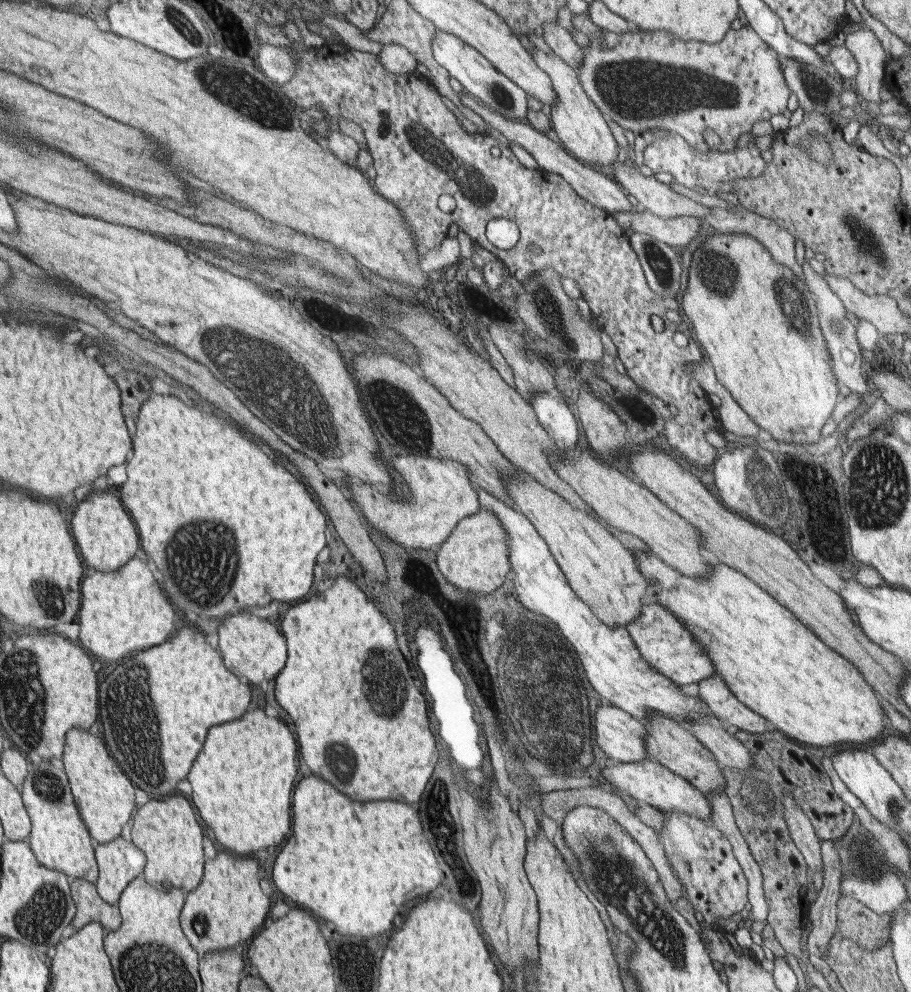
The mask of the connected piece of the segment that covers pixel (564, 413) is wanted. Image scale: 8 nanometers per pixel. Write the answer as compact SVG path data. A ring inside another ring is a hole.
M556 390L554 394L549 392L535 395L530 406L537 414L541 426L565 452L574 452L578 448L580 430L576 424L576 416L564 404L564 398Z

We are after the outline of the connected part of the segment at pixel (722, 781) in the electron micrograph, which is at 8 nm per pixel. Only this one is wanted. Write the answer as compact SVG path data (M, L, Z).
M654 712L650 720L644 720L646 726L646 751L650 758L668 767L674 774L682 775L682 778L693 783L705 794L716 794L726 791L726 777L722 773L722 766L718 765L712 751L698 741L698 738L688 730L686 726L666 716L660 716L660 712Z

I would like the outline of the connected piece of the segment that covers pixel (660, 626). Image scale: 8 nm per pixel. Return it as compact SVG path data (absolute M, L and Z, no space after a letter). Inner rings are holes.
M655 601L642 608L642 616L634 622L630 622L626 628L630 637L637 643L638 651L642 657L662 675L672 679L677 686L692 683L700 683L705 678L717 674L714 662L709 658L706 649L700 645L700 641L692 635L692 631L674 615L672 609Z

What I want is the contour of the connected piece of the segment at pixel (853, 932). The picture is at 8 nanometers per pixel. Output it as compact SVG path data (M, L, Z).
M841 883L841 895L837 901L837 932L840 937L855 941L857 946L861 950L876 951L884 946L889 946L891 943L890 939L890 923L893 920L893 914L885 914L884 916L878 915L876 912L869 910L864 904L861 904L858 900L855 900L852 896L845 896L842 894L842 883Z

